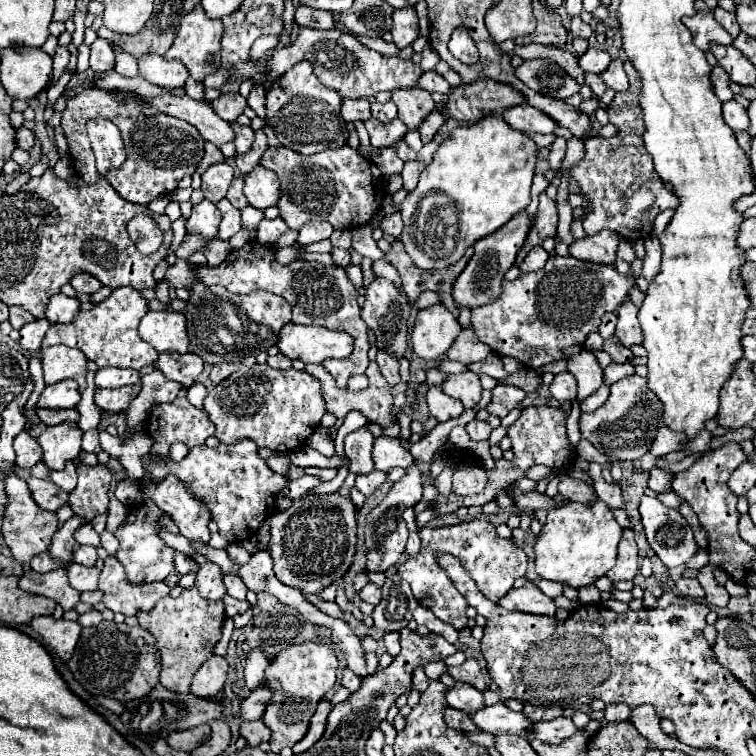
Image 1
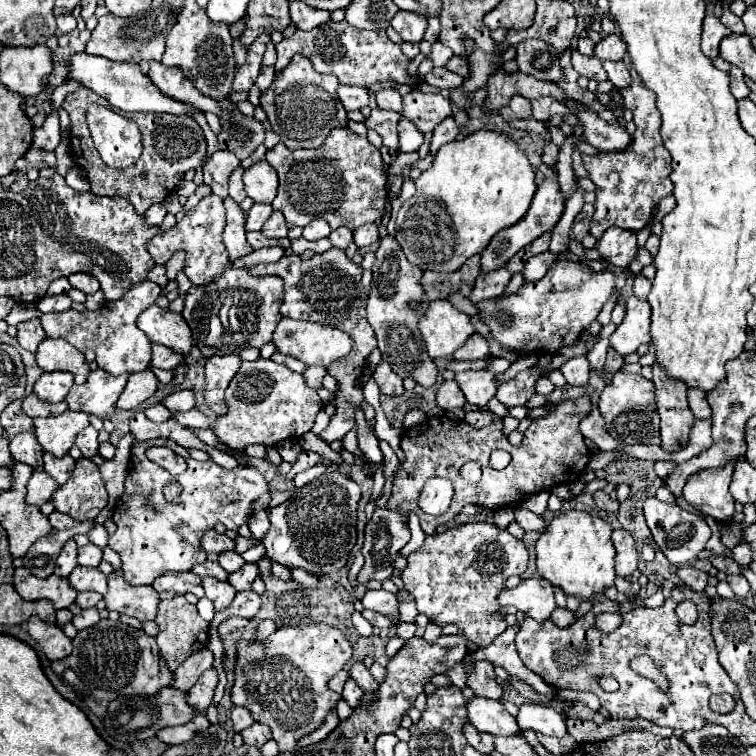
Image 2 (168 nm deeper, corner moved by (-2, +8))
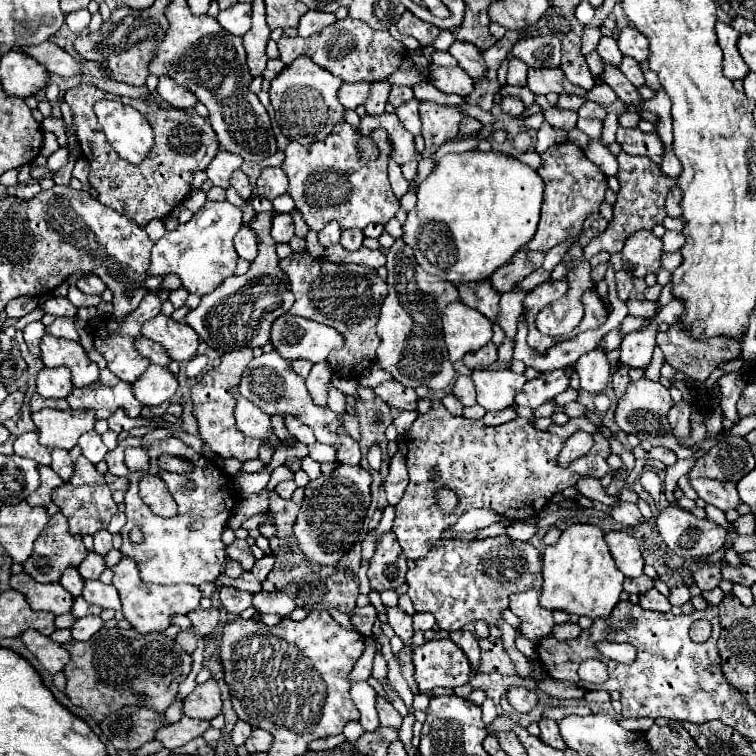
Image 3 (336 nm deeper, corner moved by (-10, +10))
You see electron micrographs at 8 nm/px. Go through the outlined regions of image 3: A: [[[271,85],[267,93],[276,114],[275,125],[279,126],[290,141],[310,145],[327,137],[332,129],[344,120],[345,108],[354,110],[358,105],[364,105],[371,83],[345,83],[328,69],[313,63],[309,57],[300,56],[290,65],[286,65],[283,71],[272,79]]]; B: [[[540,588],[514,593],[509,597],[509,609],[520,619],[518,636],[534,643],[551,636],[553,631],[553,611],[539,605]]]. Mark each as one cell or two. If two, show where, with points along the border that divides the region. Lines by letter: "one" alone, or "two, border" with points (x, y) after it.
A: two, border (342, 81), (337, 89), (336, 96), (345, 107)
B: one

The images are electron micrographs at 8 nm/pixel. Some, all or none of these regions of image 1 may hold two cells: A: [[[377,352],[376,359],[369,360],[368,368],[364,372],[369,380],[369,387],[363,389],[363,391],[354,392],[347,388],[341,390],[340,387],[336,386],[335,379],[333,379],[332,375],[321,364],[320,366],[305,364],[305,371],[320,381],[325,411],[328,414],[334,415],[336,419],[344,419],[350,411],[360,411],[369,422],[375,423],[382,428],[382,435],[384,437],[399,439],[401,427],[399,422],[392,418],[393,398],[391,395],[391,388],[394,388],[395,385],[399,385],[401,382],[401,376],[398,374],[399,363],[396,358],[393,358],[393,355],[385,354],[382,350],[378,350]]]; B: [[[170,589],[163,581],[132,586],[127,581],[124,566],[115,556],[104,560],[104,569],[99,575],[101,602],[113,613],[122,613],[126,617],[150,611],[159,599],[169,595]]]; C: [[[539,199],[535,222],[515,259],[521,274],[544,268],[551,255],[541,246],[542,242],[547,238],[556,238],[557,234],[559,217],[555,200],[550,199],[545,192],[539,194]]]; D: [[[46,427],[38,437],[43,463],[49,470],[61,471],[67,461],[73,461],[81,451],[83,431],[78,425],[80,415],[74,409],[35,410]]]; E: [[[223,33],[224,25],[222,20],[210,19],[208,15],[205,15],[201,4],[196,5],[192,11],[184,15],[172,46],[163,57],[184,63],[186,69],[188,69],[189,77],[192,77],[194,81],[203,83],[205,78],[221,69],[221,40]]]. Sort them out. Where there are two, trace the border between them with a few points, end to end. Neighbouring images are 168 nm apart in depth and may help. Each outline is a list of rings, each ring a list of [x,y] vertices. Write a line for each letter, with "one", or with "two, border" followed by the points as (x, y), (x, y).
A: two, border (375, 360), (379, 372), (390, 388)
B: one
C: two, border (540, 245), (534, 246), (525, 255), (519, 267)
D: two, border (76, 422), (64, 420), (57, 424), (46, 426)
E: one

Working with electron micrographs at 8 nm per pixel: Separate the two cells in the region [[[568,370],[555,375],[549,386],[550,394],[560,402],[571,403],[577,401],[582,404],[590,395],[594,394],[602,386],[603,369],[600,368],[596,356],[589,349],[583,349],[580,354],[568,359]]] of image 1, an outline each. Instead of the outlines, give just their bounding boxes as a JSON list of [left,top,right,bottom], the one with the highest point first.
[[568,349,603,404],[549,371,577,403]]

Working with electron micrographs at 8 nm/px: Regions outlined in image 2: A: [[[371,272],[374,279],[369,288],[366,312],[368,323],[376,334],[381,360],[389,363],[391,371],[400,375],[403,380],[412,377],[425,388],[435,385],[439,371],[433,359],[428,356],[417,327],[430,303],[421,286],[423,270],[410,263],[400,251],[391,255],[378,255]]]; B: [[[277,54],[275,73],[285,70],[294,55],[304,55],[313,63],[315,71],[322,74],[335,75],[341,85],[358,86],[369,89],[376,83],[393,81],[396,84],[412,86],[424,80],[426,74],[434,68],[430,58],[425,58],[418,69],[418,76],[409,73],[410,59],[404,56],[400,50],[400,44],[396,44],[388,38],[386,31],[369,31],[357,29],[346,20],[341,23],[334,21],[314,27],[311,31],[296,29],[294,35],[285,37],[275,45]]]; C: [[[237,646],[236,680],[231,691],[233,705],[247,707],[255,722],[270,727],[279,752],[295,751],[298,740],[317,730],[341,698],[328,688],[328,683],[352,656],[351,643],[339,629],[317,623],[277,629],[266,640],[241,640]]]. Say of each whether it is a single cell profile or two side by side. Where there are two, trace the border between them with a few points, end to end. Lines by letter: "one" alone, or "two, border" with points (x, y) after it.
A: one
B: one
C: one

